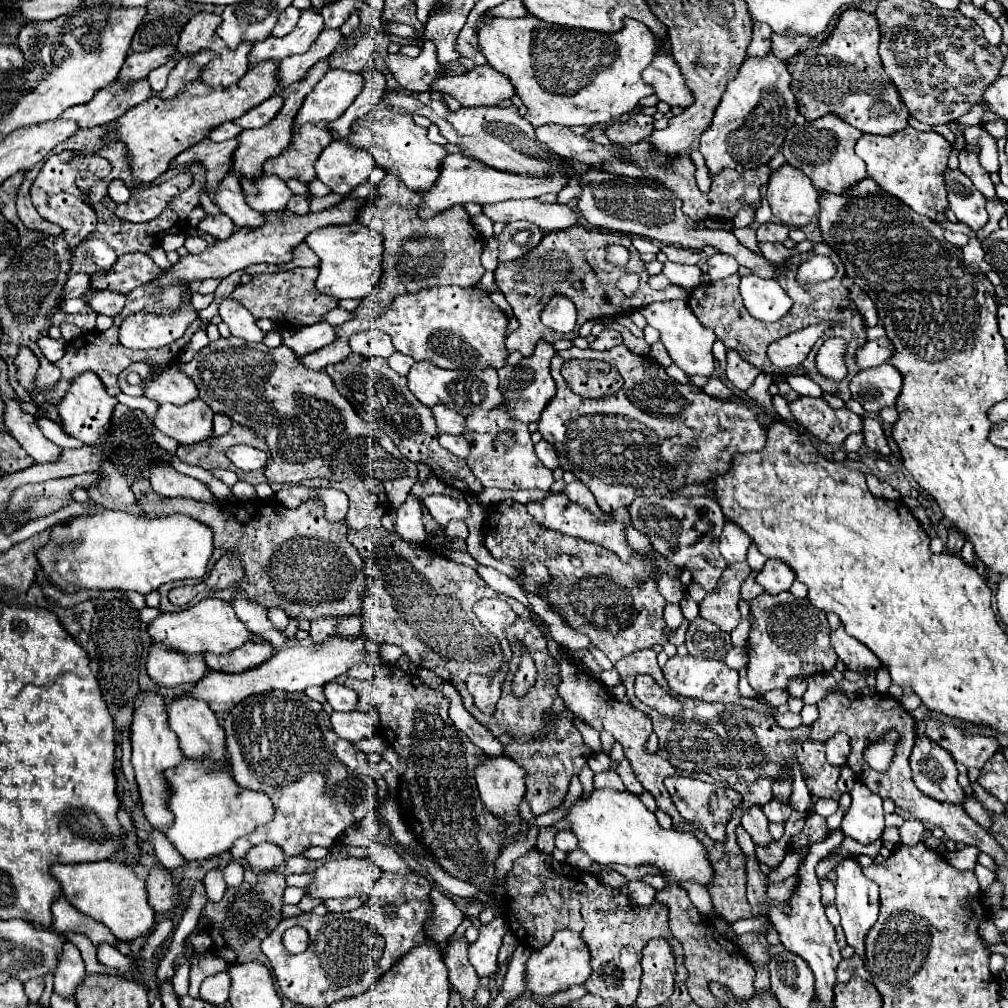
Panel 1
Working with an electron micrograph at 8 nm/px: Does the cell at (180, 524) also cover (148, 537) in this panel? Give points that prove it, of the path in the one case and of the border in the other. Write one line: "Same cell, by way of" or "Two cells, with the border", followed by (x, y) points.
Same cell, by way of (164, 532)

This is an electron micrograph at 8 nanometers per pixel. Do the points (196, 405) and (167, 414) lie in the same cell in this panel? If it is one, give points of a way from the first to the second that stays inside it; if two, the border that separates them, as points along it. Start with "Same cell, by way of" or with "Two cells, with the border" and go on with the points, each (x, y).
Same cell, by way of (181, 411)

